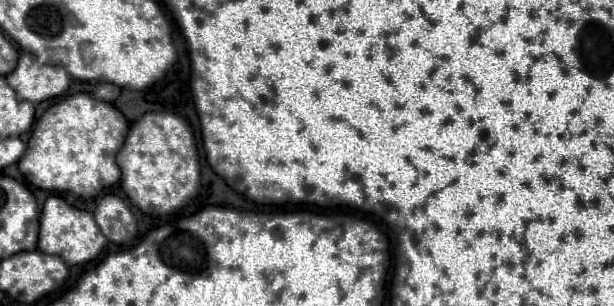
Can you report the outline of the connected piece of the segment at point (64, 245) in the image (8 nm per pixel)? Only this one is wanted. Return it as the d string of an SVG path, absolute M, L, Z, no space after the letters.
M61 196L47 198L43 212L41 212L41 228L39 228L39 250L47 254L61 256L69 266L73 264L85 264L95 260L107 244L107 238L103 236L99 226L95 224L95 218L85 212L71 206Z

